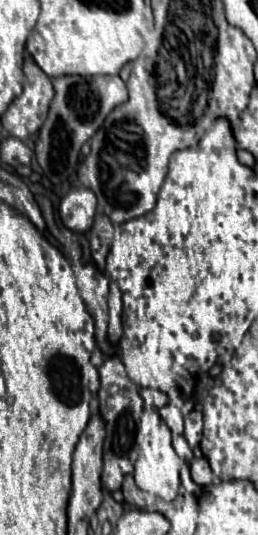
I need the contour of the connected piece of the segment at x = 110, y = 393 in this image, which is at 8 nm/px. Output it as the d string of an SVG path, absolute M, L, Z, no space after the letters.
M119 355L109 357L101 367L101 389L99 389L99 411L101 417L107 421L107 437L105 437L105 449L103 449L103 475L101 481L107 491L121 489L125 473L133 471L133 465L137 461L137 447L135 447L135 435L139 427L139 415L143 409L143 399L139 395L139 389L135 383L127 377L125 367L119 359Z

